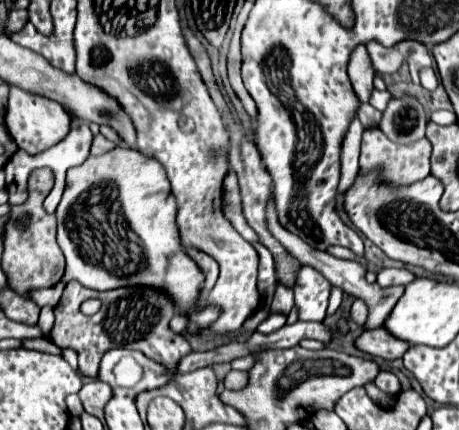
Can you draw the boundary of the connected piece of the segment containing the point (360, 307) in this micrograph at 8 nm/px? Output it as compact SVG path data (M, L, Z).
M356 299L356 301L352 303L352 307L350 307L350 319L352 319L354 323L358 323L358 325L364 325L366 313L368 313L366 303L364 303L362 299Z

